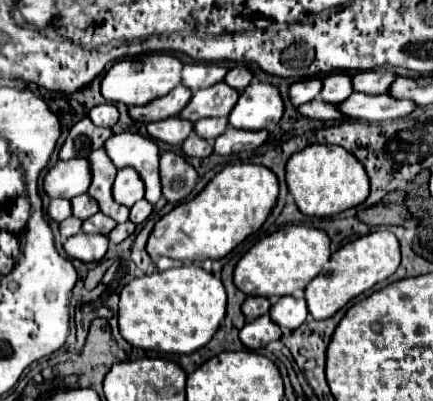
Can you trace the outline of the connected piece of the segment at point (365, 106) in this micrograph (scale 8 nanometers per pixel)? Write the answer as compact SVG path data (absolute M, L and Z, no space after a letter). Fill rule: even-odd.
M353 93L347 101L339 103L341 113L345 113L349 119L361 119L361 121L391 121L411 115L417 109L417 103L413 101L393 101L389 93L383 95L369 95L369 93Z

